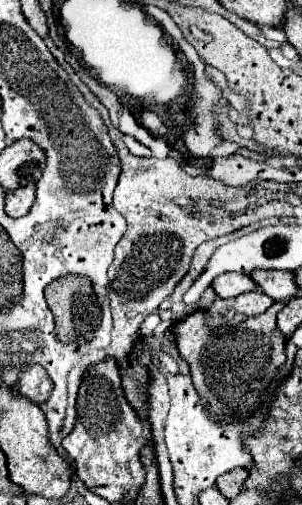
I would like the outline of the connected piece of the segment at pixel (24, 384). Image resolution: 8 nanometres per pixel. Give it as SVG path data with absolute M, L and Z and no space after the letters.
M31 366L19 376L19 394L29 398L33 404L45 404L53 392L53 380L43 366Z

